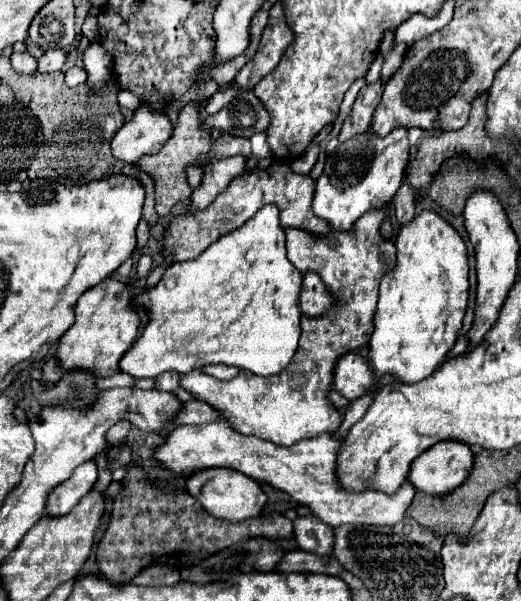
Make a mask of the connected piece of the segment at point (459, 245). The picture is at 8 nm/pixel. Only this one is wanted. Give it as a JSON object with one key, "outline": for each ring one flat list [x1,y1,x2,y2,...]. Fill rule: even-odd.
{"outline":[[431,210,401,226,397,238,397,268,383,276,369,360,375,376,393,374,413,384,435,372,457,340,469,298,467,248,453,226]]}

